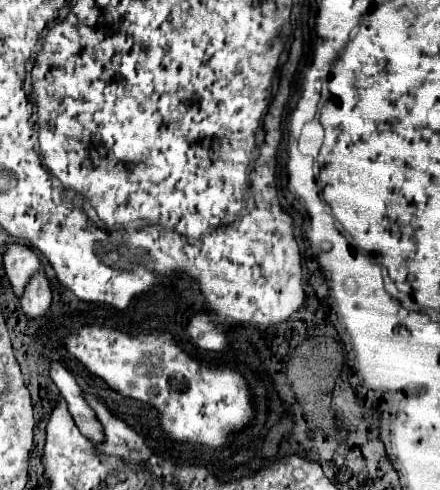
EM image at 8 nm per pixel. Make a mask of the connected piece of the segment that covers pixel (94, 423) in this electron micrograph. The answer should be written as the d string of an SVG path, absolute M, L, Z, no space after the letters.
M52 363L50 377L56 383L60 395L64 397L64 401L66 401L66 405L68 405L68 409L70 409L70 413L72 413L78 429L80 429L80 433L86 439L90 439L96 447L100 447L104 443L104 429L102 429L94 409L86 403L86 399L82 395L82 389L78 387L76 379L72 377L72 373L64 365Z

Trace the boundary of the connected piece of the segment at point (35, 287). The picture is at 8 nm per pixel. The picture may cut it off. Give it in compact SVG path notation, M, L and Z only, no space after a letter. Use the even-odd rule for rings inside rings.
M40 269L40 273L34 273L30 283L26 285L24 297L20 299L20 303L22 303L22 309L24 309L26 315L40 317L40 315L44 315L48 311L50 301L52 301L50 285L48 285L44 269Z

